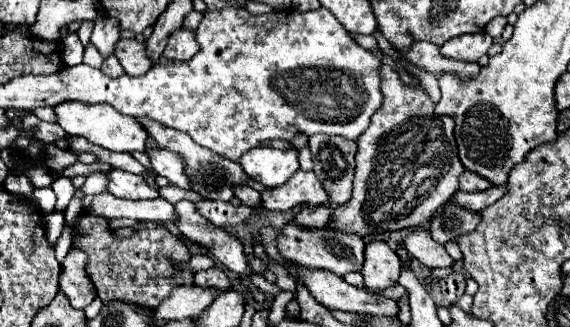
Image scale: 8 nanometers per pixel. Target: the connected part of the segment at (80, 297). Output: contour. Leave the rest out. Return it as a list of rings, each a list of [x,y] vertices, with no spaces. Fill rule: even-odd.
[[[72,248],[62,262],[62,290],[74,308],[86,308],[96,298],[96,288],[92,280],[88,280],[86,264],[88,256],[78,248]]]

